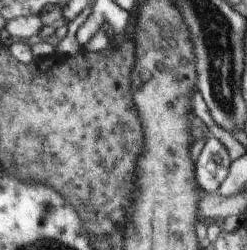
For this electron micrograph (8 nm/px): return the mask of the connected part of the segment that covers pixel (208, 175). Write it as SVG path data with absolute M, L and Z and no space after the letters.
M210 137L203 143L196 159L196 183L206 194L216 193L226 177L231 159L218 138Z

